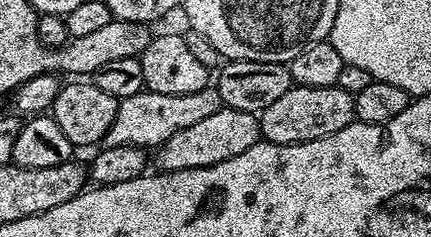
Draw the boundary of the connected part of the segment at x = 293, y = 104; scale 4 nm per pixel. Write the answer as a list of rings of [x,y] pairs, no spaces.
[[[293,85],[269,109],[258,116],[259,134],[268,143],[308,143],[335,135],[356,122],[355,97],[337,85],[334,87],[301,87]]]

